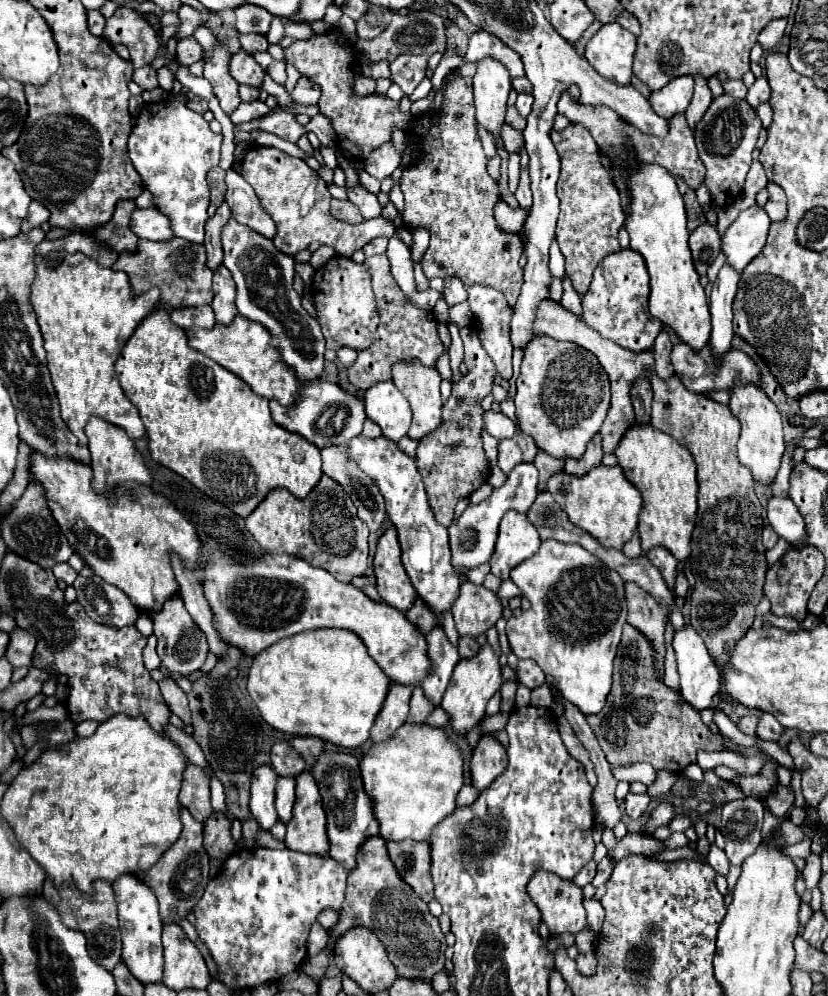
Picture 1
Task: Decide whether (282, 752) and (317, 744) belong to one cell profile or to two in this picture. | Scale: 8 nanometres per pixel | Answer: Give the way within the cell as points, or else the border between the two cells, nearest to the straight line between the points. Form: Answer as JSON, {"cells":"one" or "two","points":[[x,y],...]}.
{"cells":"two","points":[[288,740],[291,747],[306,761],[307,769]]}

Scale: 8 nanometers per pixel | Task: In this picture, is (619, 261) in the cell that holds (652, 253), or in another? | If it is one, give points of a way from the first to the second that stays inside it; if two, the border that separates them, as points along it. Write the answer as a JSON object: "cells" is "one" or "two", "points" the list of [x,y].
{"cells":"two","points":[[630,248],[640,253],[645,260],[650,277],[649,313],[661,321],[662,324]]}

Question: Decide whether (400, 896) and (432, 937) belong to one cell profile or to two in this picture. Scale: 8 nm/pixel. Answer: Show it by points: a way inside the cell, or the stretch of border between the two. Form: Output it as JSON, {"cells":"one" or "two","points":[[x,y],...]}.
{"cells":"one","points":[[418,916]]}

